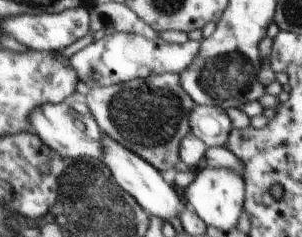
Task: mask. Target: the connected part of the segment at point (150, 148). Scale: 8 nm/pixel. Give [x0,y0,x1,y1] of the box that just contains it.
[86,73,196,170]

